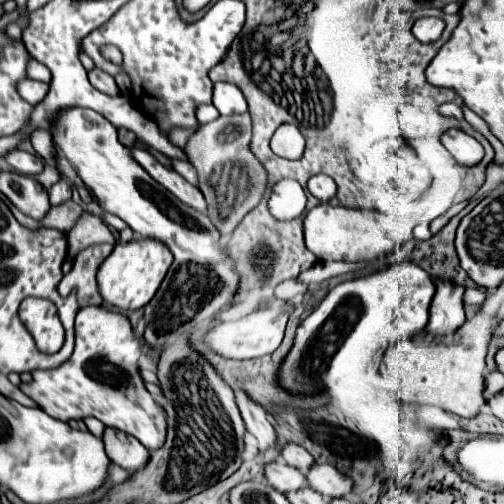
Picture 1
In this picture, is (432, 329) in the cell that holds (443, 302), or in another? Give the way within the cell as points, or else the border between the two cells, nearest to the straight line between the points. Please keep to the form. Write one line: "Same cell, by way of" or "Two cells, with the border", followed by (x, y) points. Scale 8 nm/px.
Same cell, by way of (440, 315)

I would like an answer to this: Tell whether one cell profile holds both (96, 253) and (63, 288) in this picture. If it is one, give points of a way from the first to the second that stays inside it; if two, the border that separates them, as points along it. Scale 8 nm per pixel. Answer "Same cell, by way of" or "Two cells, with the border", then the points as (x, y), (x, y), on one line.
Same cell, by way of (83, 275)

